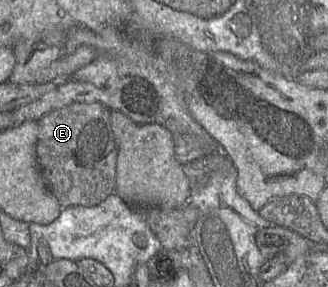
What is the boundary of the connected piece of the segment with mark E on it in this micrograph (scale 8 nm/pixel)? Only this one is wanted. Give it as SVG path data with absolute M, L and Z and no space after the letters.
M75 103L44 116L38 126L39 173L62 208L94 207L116 192L118 148L109 109L98 103Z

